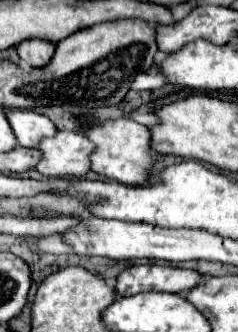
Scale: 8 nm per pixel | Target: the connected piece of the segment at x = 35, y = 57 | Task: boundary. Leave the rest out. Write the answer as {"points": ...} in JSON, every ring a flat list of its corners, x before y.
{"points":[[30,38,24,40,16,46,20,62,26,68,36,68,36,66,44,66,52,54,54,54,54,44,50,40,40,40,40,38]]}

